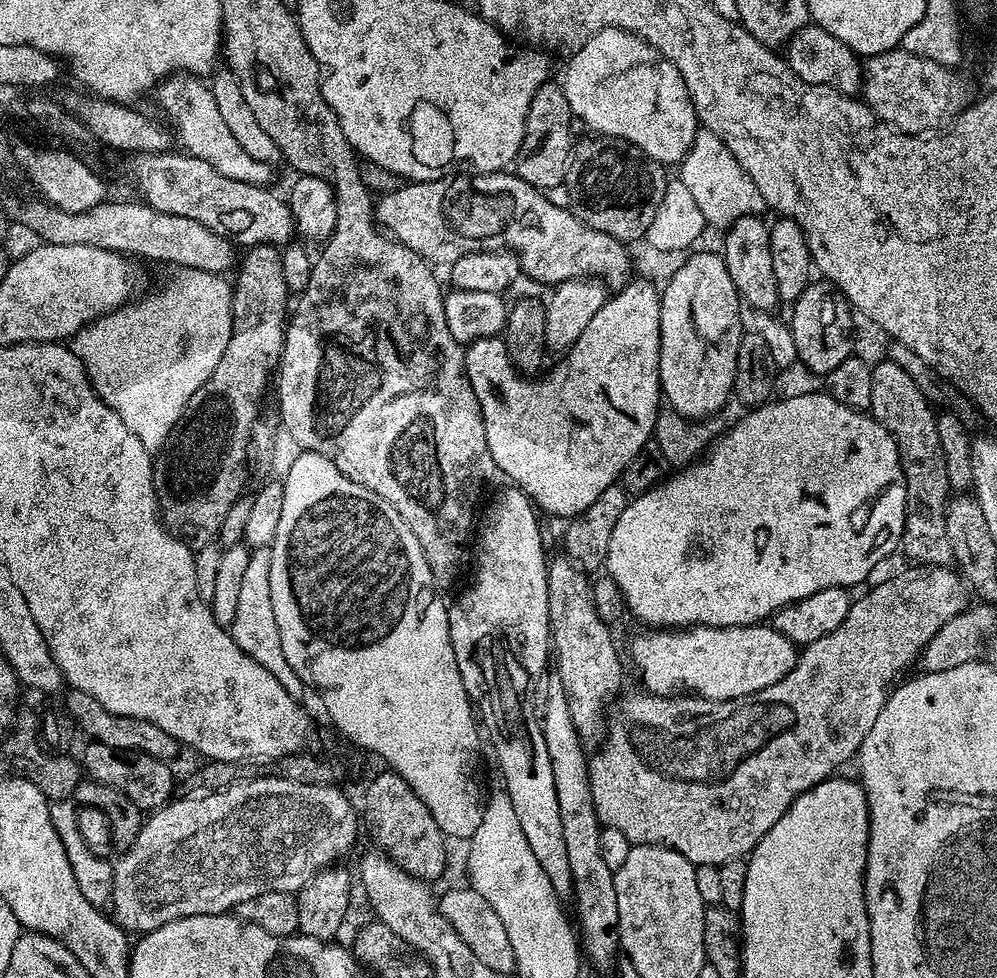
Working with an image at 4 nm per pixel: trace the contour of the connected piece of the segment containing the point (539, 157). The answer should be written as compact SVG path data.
M554 82L543 84L530 102L524 140L514 163L515 175L520 176L522 182L544 193L547 188L570 179L573 175L572 124L574 125L574 117L570 110L570 102L566 102L563 87Z

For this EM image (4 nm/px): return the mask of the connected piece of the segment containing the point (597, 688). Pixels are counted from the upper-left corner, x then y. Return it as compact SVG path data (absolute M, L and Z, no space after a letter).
M553 555L548 562L548 593L550 594L550 626L552 627L552 647L554 662L560 666L560 678L564 682L568 698L568 711L574 718L574 726L582 734L596 732L600 728L600 715L604 712L604 703L615 694L624 680L624 668L620 665L620 656L616 653L616 644L612 641L613 629L604 624L595 608L592 597L593 581L581 572L567 555Z

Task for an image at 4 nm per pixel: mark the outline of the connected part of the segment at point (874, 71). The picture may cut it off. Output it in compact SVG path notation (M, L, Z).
M901 46L891 52L867 57L863 65L862 100L871 108L877 121L883 122L889 129L902 132L906 136L936 134L947 129L965 111L969 103L968 92L956 74L953 69L944 68L933 60L910 54Z

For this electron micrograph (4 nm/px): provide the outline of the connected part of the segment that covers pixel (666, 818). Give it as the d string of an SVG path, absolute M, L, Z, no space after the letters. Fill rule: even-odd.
M933 567L924 570L921 576L912 576L901 584L893 586L889 592L880 592L872 596L864 605L853 607L848 615L848 620L839 632L828 637L819 645L820 653L816 656L816 665L808 676L808 681L797 690L793 696L785 700L772 700L769 704L756 704L760 702L748 702L743 706L736 706L733 712L724 712L719 716L711 712L709 701L699 699L691 694L677 694L671 698L666 696L654 696L643 691L636 692L620 708L620 720L612 724L612 733L608 736L608 745L601 750L600 756L593 755L590 760L592 774L592 798L597 804L597 812L600 815L601 825L607 826L612 832L620 832L633 846L647 846L648 848L669 848L678 854L682 854L691 864L701 868L714 868L725 870L731 864L739 860L748 860L760 848L760 843L779 826L789 819L788 811L807 794L811 788L819 786L823 780L828 780L839 768L844 768L848 763L859 757L862 746L870 732L874 730L875 723L883 715L885 708L889 707L888 691L896 684L896 679L919 658L925 654L932 639L939 634L947 623L956 615L963 612L970 604L970 592L965 581L949 567Z

